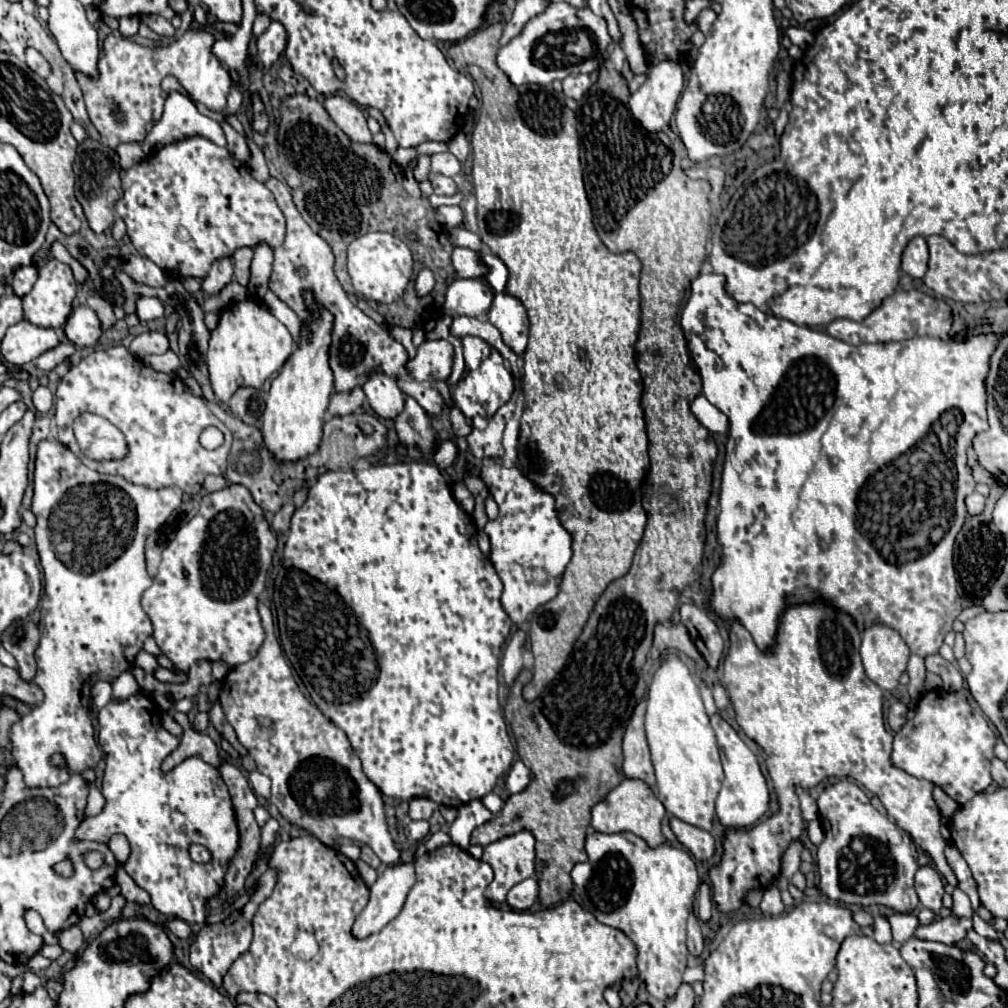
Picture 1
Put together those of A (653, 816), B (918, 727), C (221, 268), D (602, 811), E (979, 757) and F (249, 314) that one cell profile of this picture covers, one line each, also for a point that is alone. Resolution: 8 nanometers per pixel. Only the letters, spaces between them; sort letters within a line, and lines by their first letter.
A D
B E
C
F

